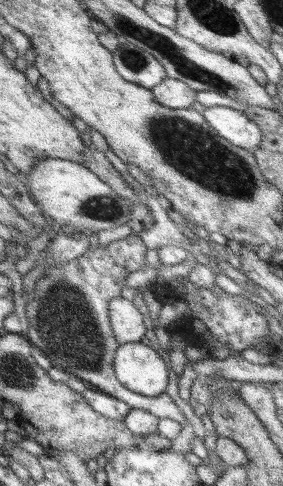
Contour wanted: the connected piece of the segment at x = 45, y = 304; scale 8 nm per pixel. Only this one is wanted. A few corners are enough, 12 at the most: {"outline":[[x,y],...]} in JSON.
{"outline":[[140,238],[46,268],[22,338],[54,368],[184,426],[166,394],[126,390],[108,302],[146,264]]}

